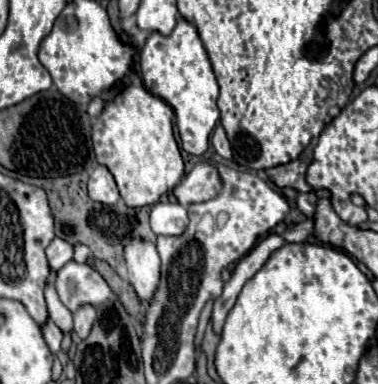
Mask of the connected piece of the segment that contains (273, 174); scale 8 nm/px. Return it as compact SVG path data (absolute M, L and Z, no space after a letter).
M307 148L297 160L291 160L287 164L279 164L267 170L269 180L273 180L279 188L295 188L299 192L309 192L311 186L305 180L305 172L307 172L307 164L311 160L311 148Z

